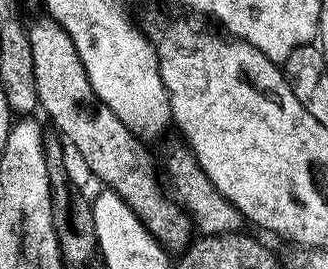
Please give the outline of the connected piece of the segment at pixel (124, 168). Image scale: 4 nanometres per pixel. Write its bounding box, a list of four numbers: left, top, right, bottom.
[27,16,193,253]

